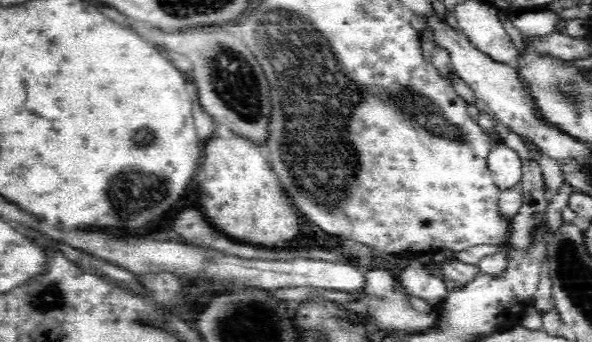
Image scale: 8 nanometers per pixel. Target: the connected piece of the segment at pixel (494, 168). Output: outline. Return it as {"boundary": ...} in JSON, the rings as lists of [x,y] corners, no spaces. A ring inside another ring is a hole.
{"boundary":[[[502,142],[491,149],[486,157],[486,164],[492,184],[499,191],[515,189],[522,178],[522,168],[516,153],[505,147]]]}

